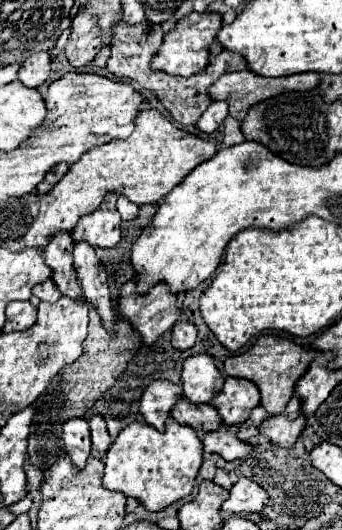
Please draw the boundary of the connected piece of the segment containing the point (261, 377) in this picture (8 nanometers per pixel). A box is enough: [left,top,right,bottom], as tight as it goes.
[223,336,315,416]

